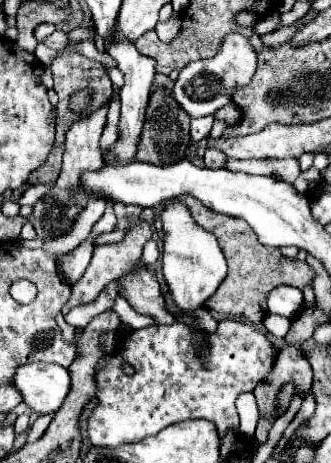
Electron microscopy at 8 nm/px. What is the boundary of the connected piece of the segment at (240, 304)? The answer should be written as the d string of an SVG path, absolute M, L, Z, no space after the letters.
M182 195L182 197L178 197L178 201L182 201L190 209L192 217L200 221L200 227L204 227L206 231L212 231L216 235L216 239L222 247L222 253L228 261L228 275L222 281L222 285L216 289L214 297L210 301L206 301L206 305L204 305L206 309L218 311L230 319L260 323L264 319L264 315L268 313L268 309L266 309L268 291L272 291L278 285L292 285L292 287L304 289L306 283L312 283L314 273L306 265L306 261L286 259L280 253L280 249L270 249L270 247L260 245L256 235L252 233L250 225L242 223L240 217L214 213L212 209L204 207L198 199L194 199L190 195Z

